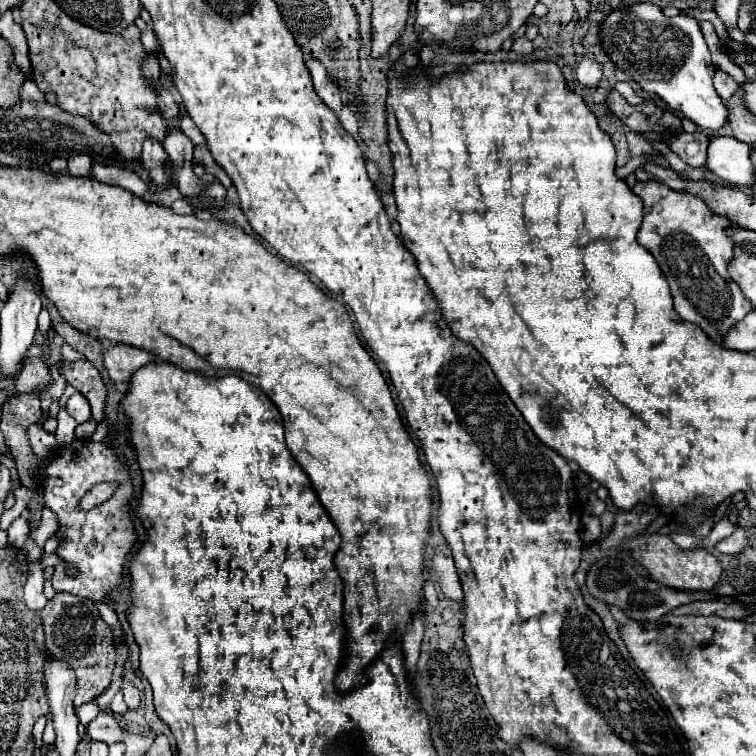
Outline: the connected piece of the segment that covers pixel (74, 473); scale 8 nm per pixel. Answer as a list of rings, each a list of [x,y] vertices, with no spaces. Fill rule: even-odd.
[[[75,439],[71,447],[61,449],[41,471],[41,485],[45,495],[45,507],[57,513],[59,529],[63,537],[57,547],[61,563],[55,567],[53,587],[55,591],[87,597],[87,599],[105,599],[121,583],[121,569],[125,557],[131,551],[137,535],[129,517],[129,499],[133,495],[133,485],[129,471],[117,461],[115,453],[105,443],[93,443],[89,439]],[[97,483],[119,483],[117,491],[105,503],[83,511],[79,501],[89,493]],[[67,567],[77,569],[77,577],[67,575]]]

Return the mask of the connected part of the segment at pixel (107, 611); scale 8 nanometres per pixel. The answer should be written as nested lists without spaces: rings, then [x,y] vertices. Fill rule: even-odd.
[[[93,601],[93,603],[95,603],[95,607],[97,607],[101,619],[113,629],[115,637],[117,637],[117,639],[123,639],[123,629],[121,629],[121,625],[119,625],[119,621],[117,621],[115,611],[113,611],[109,605],[105,605],[105,601]]]

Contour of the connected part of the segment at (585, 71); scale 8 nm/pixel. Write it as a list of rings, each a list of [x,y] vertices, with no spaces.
[[[581,59],[579,67],[577,67],[577,81],[585,87],[597,87],[597,83],[601,81],[603,77],[603,71],[601,67],[597,65],[597,61],[593,59]]]

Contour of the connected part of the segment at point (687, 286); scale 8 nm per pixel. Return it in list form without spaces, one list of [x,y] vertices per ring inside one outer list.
[[[659,181],[635,183],[633,193],[643,201],[643,223],[637,241],[659,263],[671,287],[675,311],[681,319],[701,327],[715,343],[723,343],[725,333],[753,309],[727,271],[735,247],[727,235],[731,219],[715,213],[699,195],[675,191]]]

